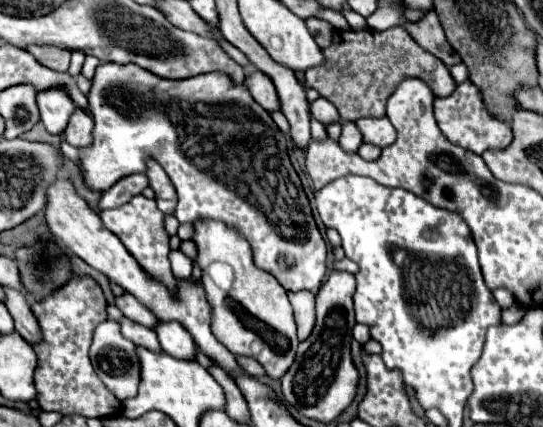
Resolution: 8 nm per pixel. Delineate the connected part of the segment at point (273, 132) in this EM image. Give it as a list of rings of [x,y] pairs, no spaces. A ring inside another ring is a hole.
[[[101,63],[95,71],[95,77],[91,81],[91,91],[87,95],[89,99],[89,109],[91,109],[91,115],[95,119],[95,129],[93,129],[93,145],[91,147],[85,147],[81,149],[81,171],[83,171],[83,177],[85,177],[85,183],[89,189],[95,189],[95,191],[105,191],[109,189],[113,183],[117,183],[121,177],[125,175],[131,175],[131,173],[145,173],[147,171],[147,161],[153,159],[157,161],[165,173],[171,177],[177,193],[179,193],[179,203],[177,203],[177,209],[175,209],[175,217],[179,219],[179,223],[193,223],[201,217],[207,217],[207,219],[215,219],[215,221],[223,221],[227,227],[235,229],[249,245],[251,245],[251,251],[253,251],[253,261],[259,269],[271,273],[287,291],[301,291],[301,289],[311,289],[317,293],[317,289],[321,287],[323,283],[323,277],[325,277],[325,259],[327,259],[327,243],[325,239],[321,237],[319,229],[317,229],[317,223],[311,215],[311,207],[309,207],[309,201],[307,201],[307,195],[301,187],[301,181],[299,181],[299,175],[295,173],[291,161],[289,161],[289,155],[287,155],[287,137],[281,133],[281,129],[275,125],[275,121],[271,119],[269,111],[265,111],[249,93],[247,85],[245,83],[235,83],[227,73],[223,71],[215,71],[215,73],[203,73],[203,75],[195,75],[195,77],[187,77],[187,79],[163,79],[139,65],[119,65],[119,63]],[[171,121],[195,121],[195,141],[181,141],[181,135],[177,131],[177,125],[171,123]]]

